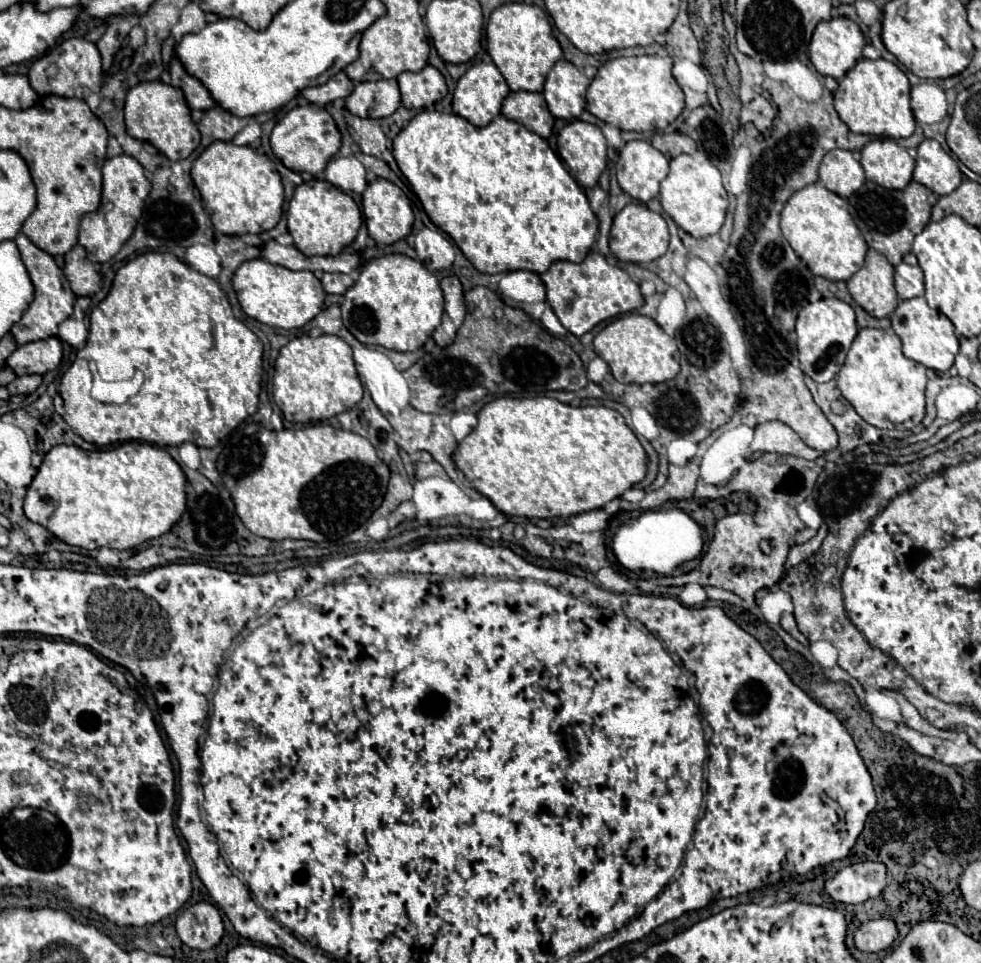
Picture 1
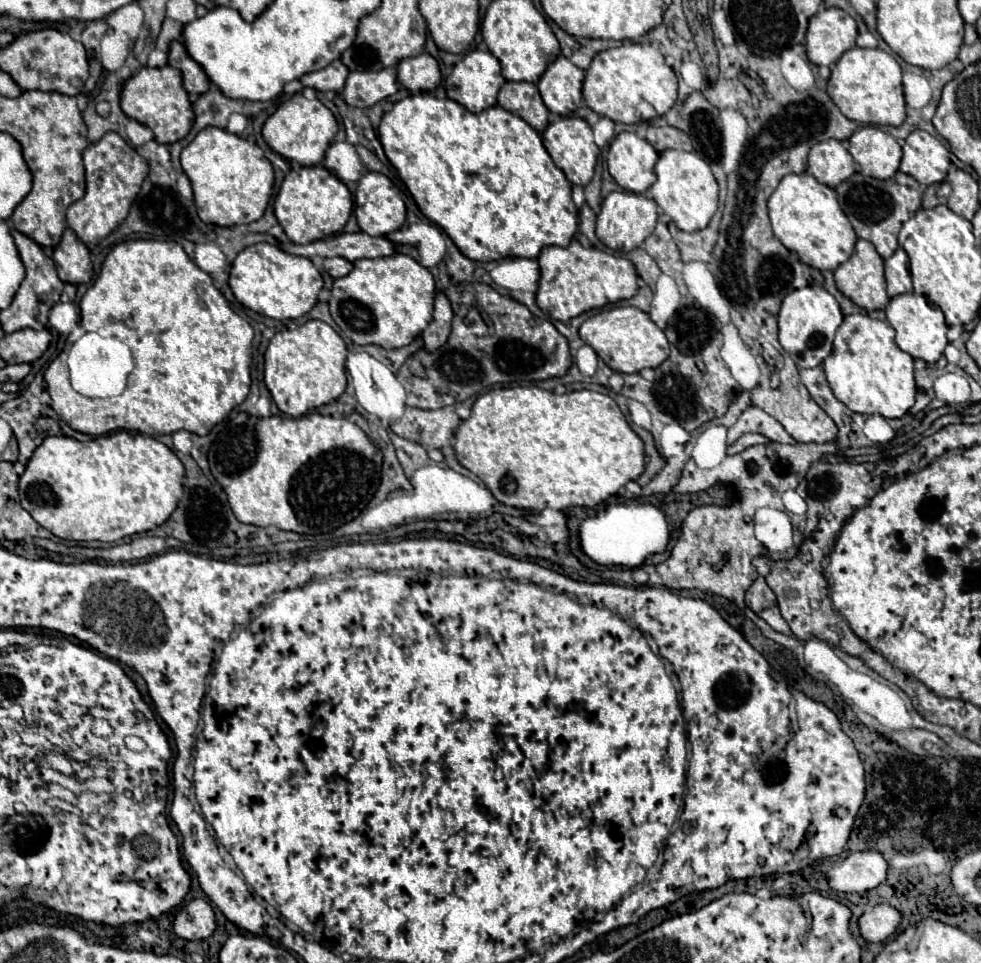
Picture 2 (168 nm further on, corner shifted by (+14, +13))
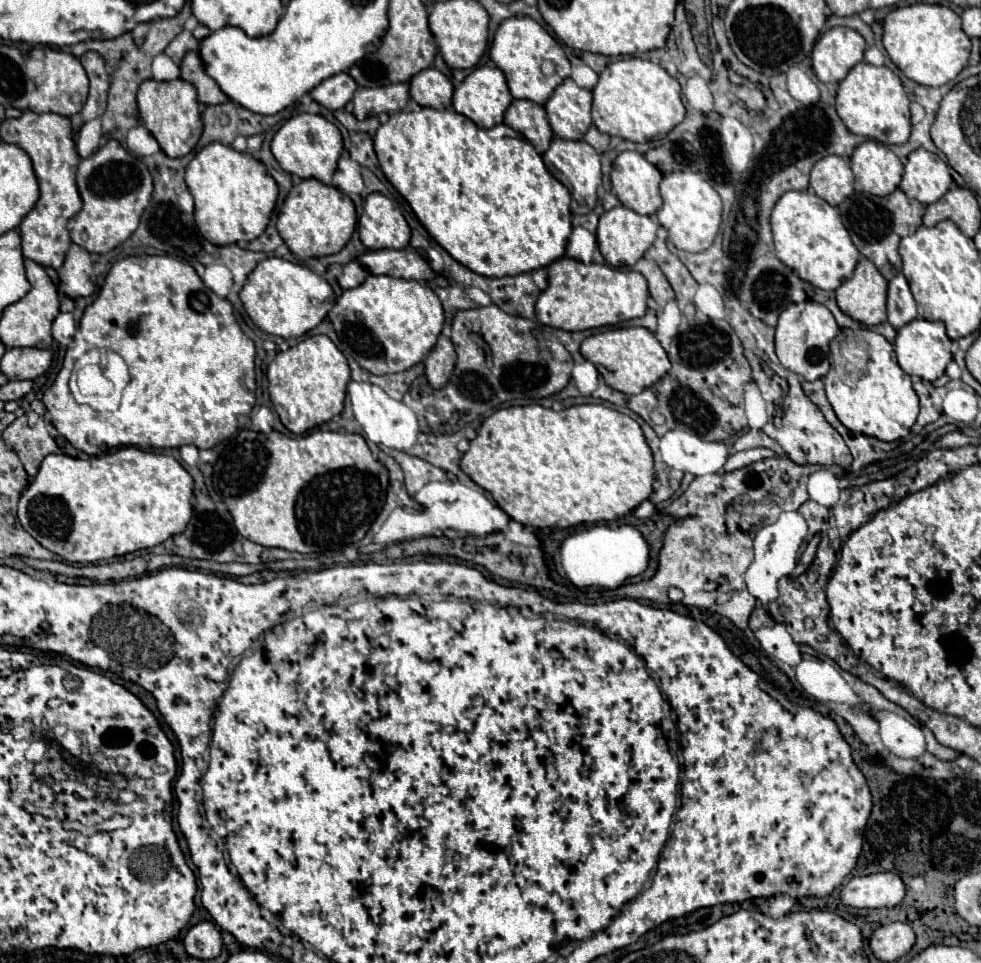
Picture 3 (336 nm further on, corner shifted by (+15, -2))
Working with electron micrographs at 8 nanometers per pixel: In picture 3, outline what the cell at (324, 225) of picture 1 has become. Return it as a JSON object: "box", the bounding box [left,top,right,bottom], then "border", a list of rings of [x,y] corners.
{"box":[276,179,356,261],"border":[[[302,179],[288,193],[278,213],[276,227],[288,249],[306,261],[310,257],[326,257],[338,253],[350,241],[356,229],[356,221],[356,209],[348,195],[316,179]]]}

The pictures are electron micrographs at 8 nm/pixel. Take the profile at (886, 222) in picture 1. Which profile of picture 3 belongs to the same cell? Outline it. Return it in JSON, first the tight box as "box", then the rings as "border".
{"box":[838,191,924,279],"border":[[[858,191],[844,203],[840,203],[838,209],[842,215],[842,223],[848,229],[852,243],[858,247],[858,251],[876,265],[876,269],[882,273],[884,279],[892,279],[894,275],[898,275],[902,269],[898,243],[902,235],[910,235],[922,225],[924,205],[918,203],[916,199],[912,199],[910,203],[910,199],[902,191],[894,191],[892,195],[886,197],[876,197],[872,193]]]}

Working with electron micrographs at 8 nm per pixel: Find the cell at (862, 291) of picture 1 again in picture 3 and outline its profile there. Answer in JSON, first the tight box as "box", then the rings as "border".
{"box":[836,257,888,327],"border":[[[862,257],[852,279],[836,289],[838,307],[848,317],[872,327],[886,321],[886,289],[888,281],[880,275],[872,261]]]}

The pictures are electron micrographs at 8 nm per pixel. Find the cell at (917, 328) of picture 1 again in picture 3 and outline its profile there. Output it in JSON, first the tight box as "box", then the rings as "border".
{"box":[894,317,952,381],"border":[[[922,317],[910,321],[902,329],[898,329],[894,349],[896,349],[896,357],[898,357],[902,371],[908,375],[926,379],[926,381],[934,381],[942,377],[946,371],[946,365],[952,361],[952,351],[950,351],[952,339],[946,335],[942,321],[926,321]]]}

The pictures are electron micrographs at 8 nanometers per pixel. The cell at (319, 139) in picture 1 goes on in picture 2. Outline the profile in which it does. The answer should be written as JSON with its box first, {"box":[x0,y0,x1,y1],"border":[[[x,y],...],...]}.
{"box":[261,92,337,166],"border":[[[297,92],[279,104],[279,108],[265,120],[261,134],[263,140],[283,158],[297,160],[301,166],[317,166],[323,162],[325,150],[331,144],[331,138],[337,134],[337,120],[317,98],[307,100],[301,92]]]}

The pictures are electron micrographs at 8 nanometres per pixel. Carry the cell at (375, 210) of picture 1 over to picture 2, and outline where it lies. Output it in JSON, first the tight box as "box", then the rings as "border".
{"box":[355,172,405,236],"border":[[[367,172],[357,184],[355,216],[365,234],[387,236],[405,222],[405,204],[387,176]]]}

